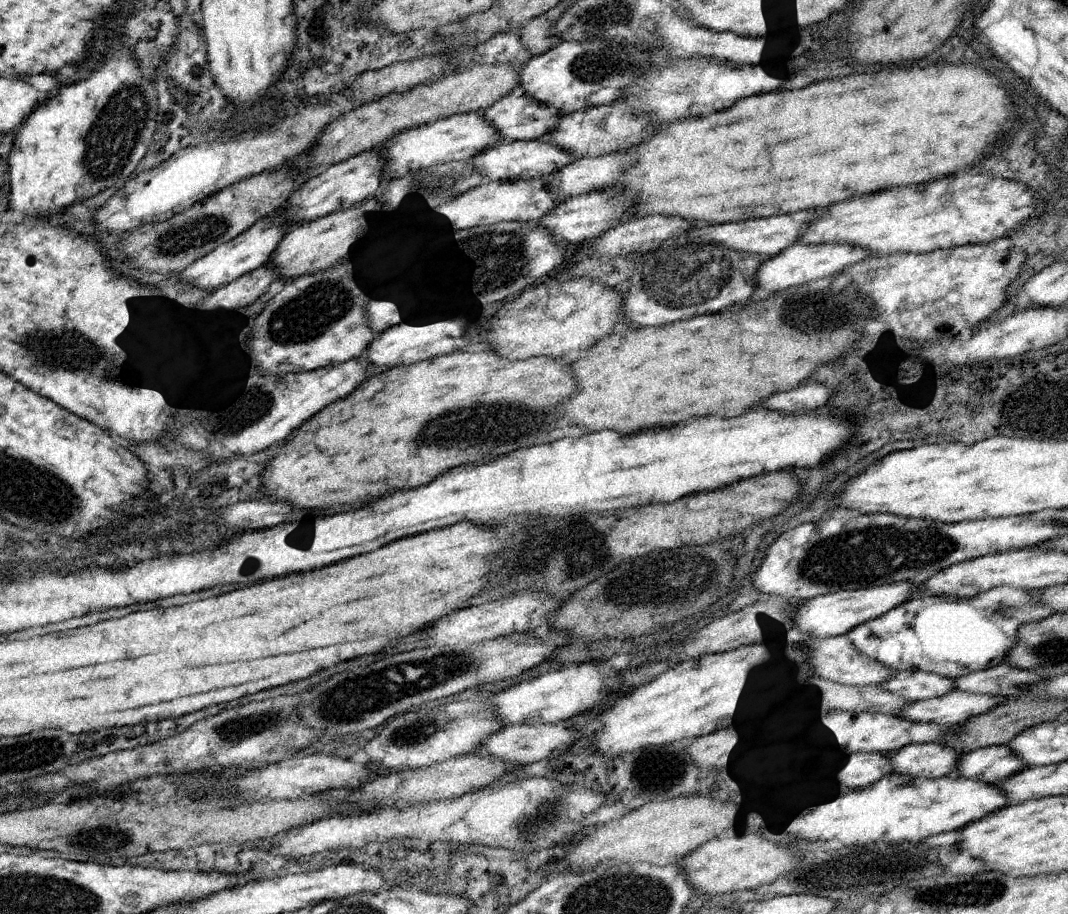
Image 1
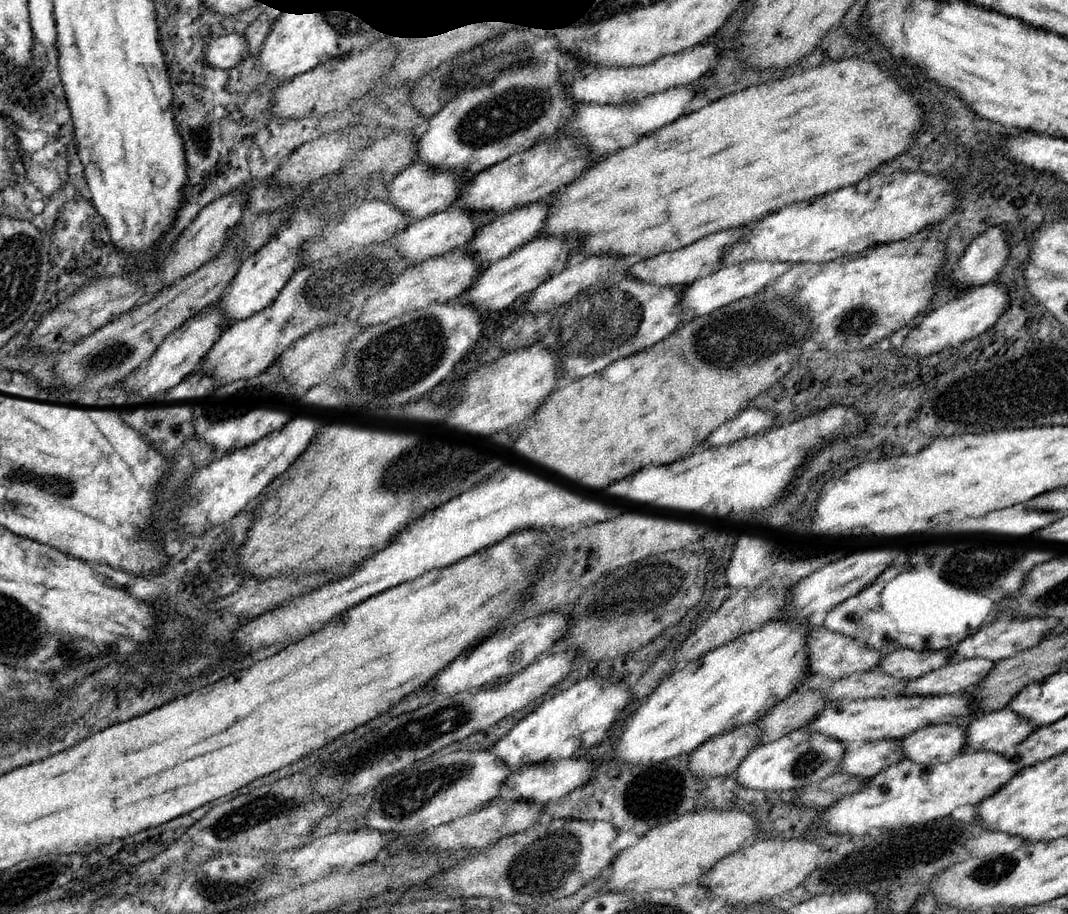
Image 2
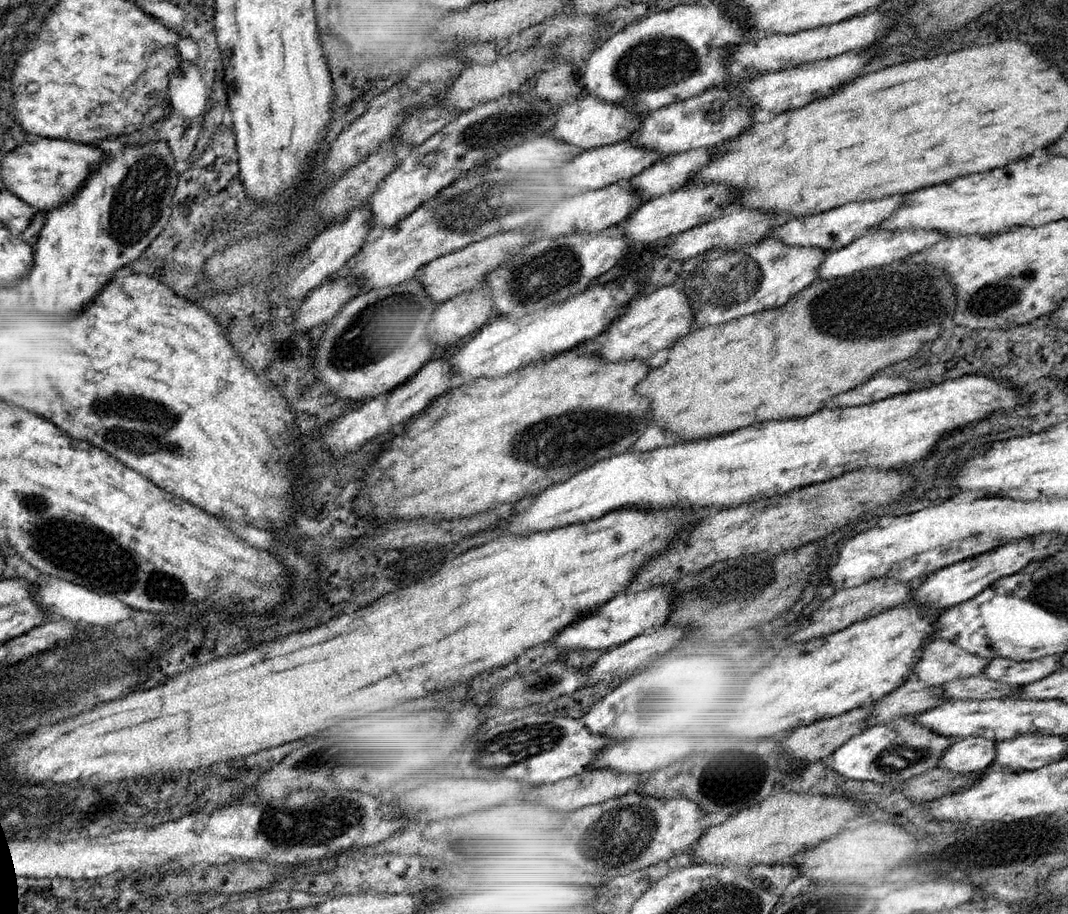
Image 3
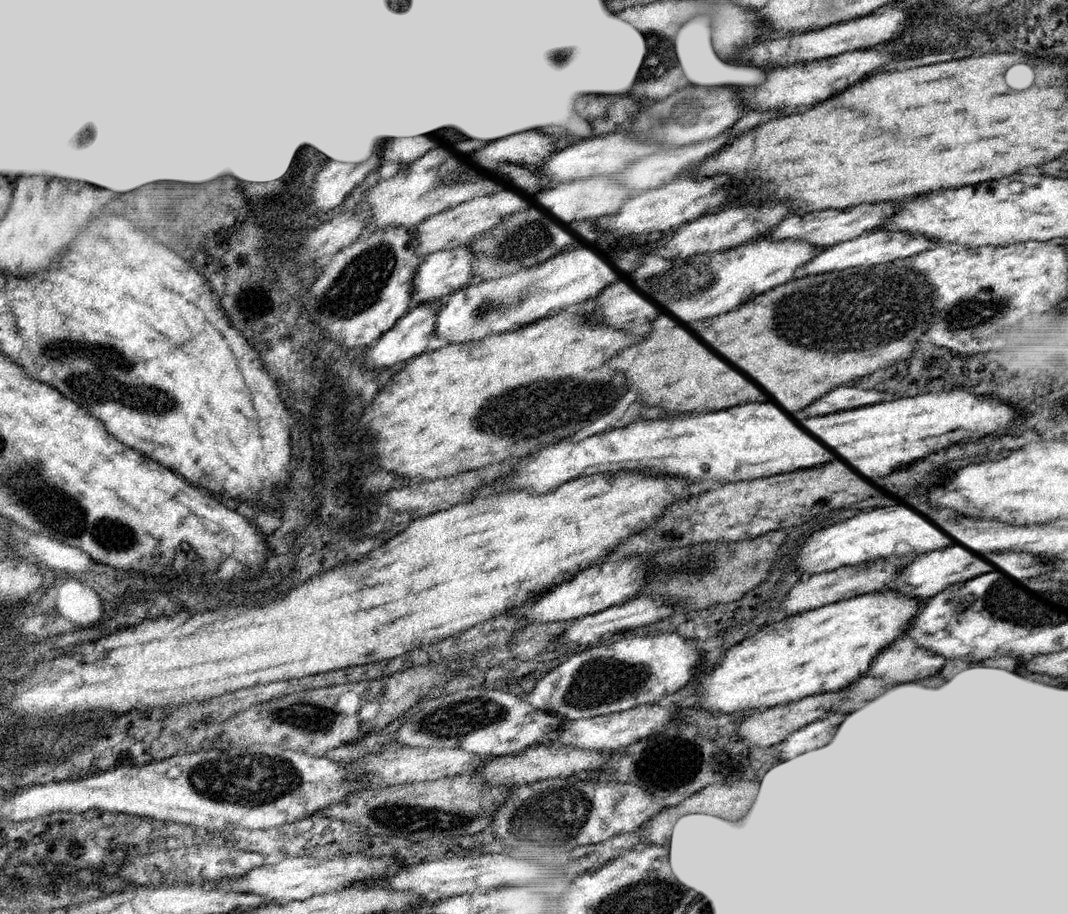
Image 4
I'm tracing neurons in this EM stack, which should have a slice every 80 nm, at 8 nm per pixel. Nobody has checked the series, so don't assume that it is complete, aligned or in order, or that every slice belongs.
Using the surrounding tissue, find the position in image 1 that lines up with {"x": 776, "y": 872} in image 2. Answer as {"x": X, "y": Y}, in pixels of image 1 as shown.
{"x": 769, "y": 863}

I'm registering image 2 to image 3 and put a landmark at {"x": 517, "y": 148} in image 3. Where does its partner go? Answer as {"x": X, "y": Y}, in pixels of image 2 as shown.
{"x": 381, "y": 212}

